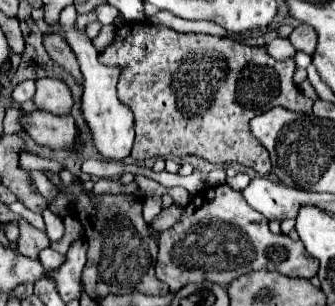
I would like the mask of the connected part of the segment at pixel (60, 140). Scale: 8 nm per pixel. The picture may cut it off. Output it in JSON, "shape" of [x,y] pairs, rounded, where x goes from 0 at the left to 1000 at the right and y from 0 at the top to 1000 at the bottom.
{"shape":[[[137,363],[72,369],[54,389],[60,415],[119,474],[149,487],[203,487],[227,480],[233,435],[215,376],[149,376]]]}

